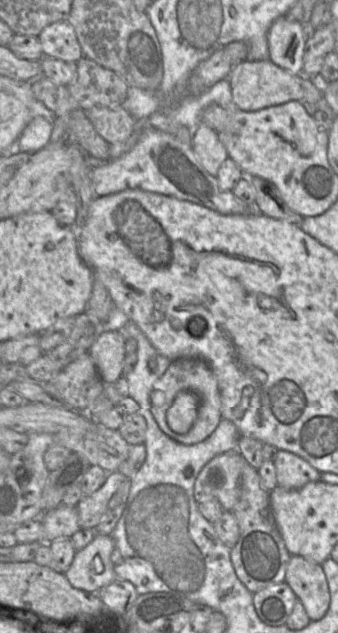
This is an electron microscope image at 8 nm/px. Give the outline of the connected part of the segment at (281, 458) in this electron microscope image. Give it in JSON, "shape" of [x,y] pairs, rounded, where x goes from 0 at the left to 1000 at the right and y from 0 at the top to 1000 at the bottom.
{"shape":[[[822,711],[814,728],[820,768],[879,774],[917,761],[950,758],[950,747],[882,719]]]}

